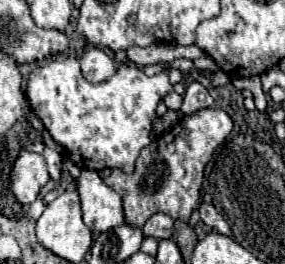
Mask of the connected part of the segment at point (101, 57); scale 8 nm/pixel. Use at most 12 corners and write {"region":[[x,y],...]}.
{"region":[[91,46],[79,58],[91,84],[109,80],[117,70],[107,52]]}

